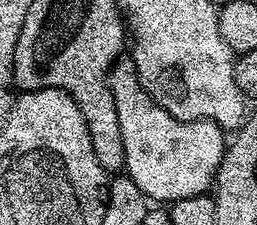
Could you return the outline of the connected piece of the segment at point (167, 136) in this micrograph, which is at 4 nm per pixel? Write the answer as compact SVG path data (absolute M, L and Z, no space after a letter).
M123 54L110 69L110 89L112 98L116 98L116 118L120 118L120 138L124 138L125 175L130 177L146 196L147 201L166 200L173 202L180 198L201 196L211 191L214 177L222 155L226 153L227 133L213 120L177 120L168 114L144 90L140 78L136 75L136 66L129 55Z

